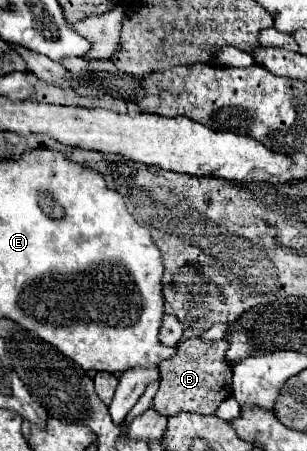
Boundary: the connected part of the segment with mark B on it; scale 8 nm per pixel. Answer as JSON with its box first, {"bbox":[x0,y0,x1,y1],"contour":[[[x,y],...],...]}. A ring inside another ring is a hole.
{"bbox":[154,338,232,416],"contour":[[[188,338],[180,342],[176,356],[160,364],[160,388],[154,396],[154,408],[164,416],[178,412],[212,414],[232,394],[232,366],[224,356],[226,350],[226,340]]]}

